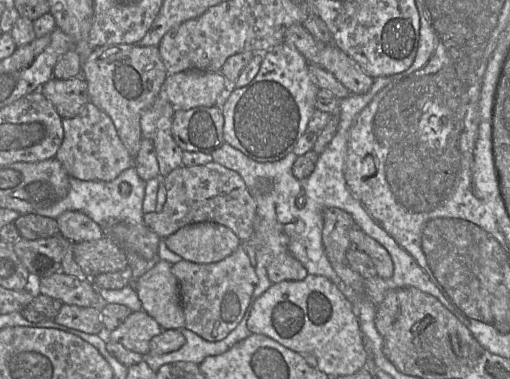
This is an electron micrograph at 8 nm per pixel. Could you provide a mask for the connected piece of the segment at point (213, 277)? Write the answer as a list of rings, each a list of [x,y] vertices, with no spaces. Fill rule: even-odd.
[[[242,243],[231,255],[215,263],[194,263],[182,259],[172,264],[171,269],[179,284],[185,329],[209,342],[226,338],[243,318],[258,283],[246,245]]]

